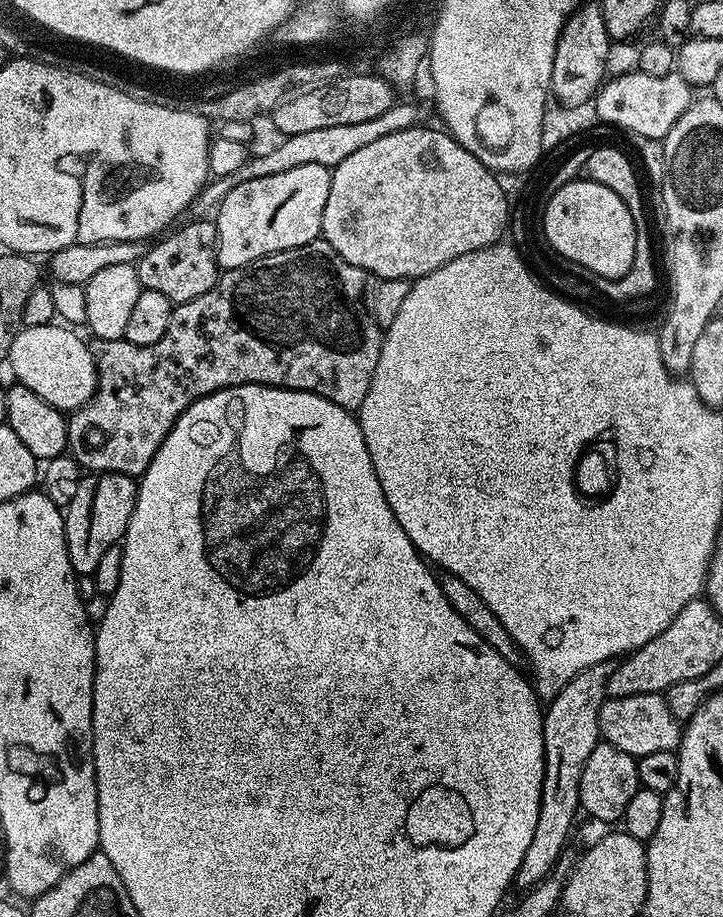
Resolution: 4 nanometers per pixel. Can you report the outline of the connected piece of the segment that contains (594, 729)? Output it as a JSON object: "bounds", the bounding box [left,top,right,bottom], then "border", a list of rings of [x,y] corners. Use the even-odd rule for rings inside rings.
{"bounds":[514,660,616,890],"border":[[[616,660],[598,662],[598,666],[590,666],[562,690],[554,699],[547,701],[544,713],[544,777],[542,778],[542,798],[538,806],[538,823],[534,825],[534,838],[526,854],[522,858],[522,866],[518,866],[518,874],[514,881],[515,887],[527,890],[545,880],[560,860],[560,851],[572,832],[572,823],[576,820],[576,812],[580,807],[580,783],[582,770],[586,766],[586,758],[594,754],[597,744],[601,743],[600,723],[598,714],[602,710],[608,696],[610,674],[614,674]]]}

